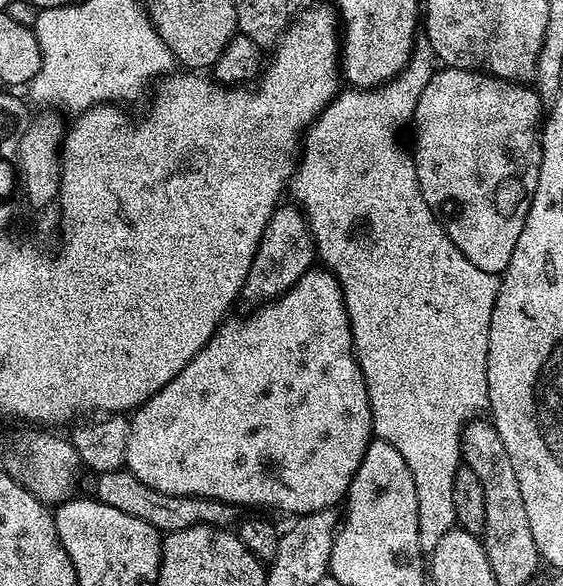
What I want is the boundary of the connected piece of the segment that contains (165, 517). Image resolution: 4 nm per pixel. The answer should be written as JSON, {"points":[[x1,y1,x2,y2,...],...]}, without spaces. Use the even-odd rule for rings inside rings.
{"points":[[125,468,104,472,93,479,93,497,99,502,108,504,108,508,117,508,120,512,128,512,128,516,136,516,136,520,144,520,144,524,152,524,163,535,180,532,180,528,196,526,237,527,240,521,239,507,230,502,212,500,208,496,168,496,164,492,156,492,144,484,144,480,136,480,131,470]]}

